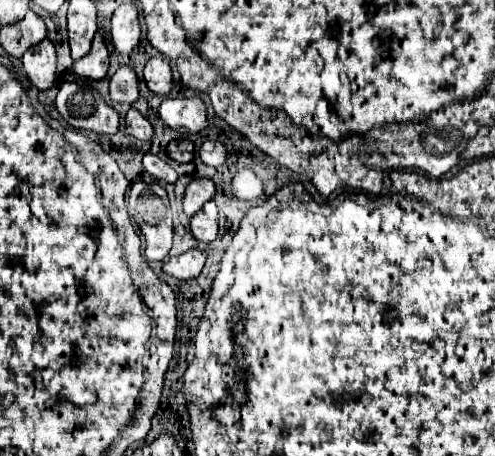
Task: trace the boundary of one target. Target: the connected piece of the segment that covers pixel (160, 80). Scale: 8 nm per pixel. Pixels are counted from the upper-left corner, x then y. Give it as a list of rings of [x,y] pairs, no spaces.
[[[160,56],[148,60],[148,64],[144,68],[144,80],[146,80],[148,88],[154,94],[160,94],[160,96],[168,96],[172,92],[172,88],[174,88],[170,64]]]

